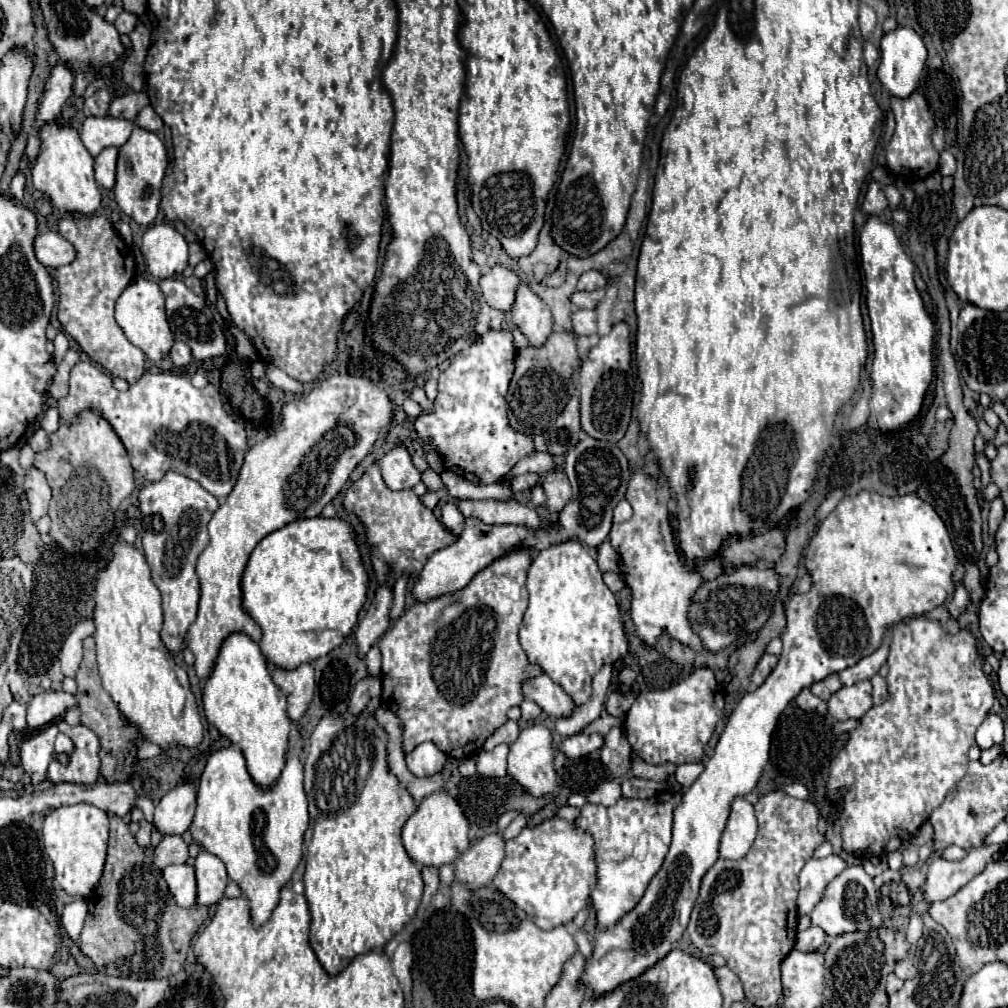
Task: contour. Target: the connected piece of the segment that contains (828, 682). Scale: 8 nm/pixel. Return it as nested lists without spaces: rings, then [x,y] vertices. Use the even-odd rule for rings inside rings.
[[[829,674],[825,680],[815,682],[815,684],[811,686],[811,692],[813,692],[815,696],[823,698],[823,700],[829,700],[829,696],[831,696],[831,694],[835,694],[841,686],[843,686],[843,684],[841,684],[839,676],[837,676],[837,674]]]

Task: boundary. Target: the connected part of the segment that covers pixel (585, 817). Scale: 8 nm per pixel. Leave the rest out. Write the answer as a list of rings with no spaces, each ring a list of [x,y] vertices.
[[[661,792],[653,798],[619,798],[613,806],[585,802],[575,824],[591,834],[597,862],[597,884],[591,900],[597,912],[597,926],[617,924],[645,894],[647,884],[659,872],[671,844],[673,808],[681,802],[681,792]]]

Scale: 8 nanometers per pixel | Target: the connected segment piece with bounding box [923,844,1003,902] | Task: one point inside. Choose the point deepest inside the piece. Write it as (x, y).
(944, 878)

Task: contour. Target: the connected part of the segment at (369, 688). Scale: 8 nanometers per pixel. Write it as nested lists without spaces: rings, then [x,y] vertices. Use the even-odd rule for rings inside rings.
[[[365,678],[361,682],[357,682],[353,694],[351,694],[351,702],[349,702],[349,712],[351,714],[359,714],[367,708],[367,702],[373,696],[381,696],[381,680],[379,678]]]

